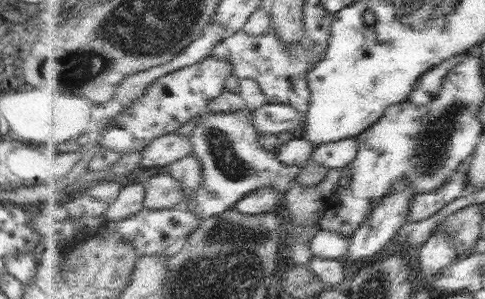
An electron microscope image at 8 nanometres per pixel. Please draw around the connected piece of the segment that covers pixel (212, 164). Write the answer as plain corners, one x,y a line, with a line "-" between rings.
246,108
236,112
208,111
198,118
198,125
192,132
192,141
194,141
194,153
205,164
206,180
204,180
202,190
198,190
198,194
188,203
186,202
186,206
204,220
214,215
222,215
230,209
236,209
240,200
244,200
250,193
270,185
274,185
276,189
280,189
284,193
284,196
288,196
292,181
299,178
299,174
304,168
303,165
300,167
286,165
278,156
276,149
267,150
266,146
262,146
260,130
256,127
256,117
254,116
255,111

